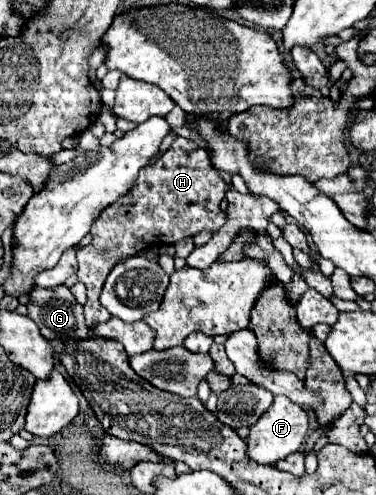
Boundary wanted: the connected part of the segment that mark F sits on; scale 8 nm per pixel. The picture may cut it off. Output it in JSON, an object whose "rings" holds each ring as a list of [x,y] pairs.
{"rings":[[[276,397],[270,409],[250,427],[250,433],[246,437],[246,455],[256,463],[276,465],[280,459],[302,449],[306,431],[308,431],[308,415],[286,397]]]}

